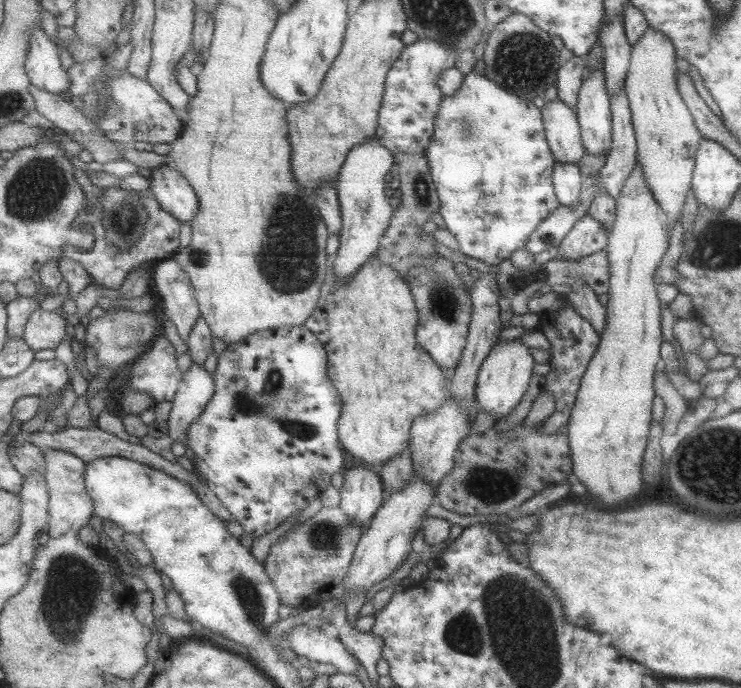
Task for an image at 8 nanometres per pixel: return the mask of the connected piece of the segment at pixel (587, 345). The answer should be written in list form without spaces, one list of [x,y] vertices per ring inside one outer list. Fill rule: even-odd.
[[[568,300],[566,301],[566,305],[558,310],[542,310],[539,313],[541,324],[536,327],[536,330],[542,331],[546,335],[551,346],[549,350],[551,354],[551,359],[549,360],[551,370],[545,375],[543,391],[550,392],[554,396],[555,408],[552,415],[542,422],[543,431],[550,436],[554,436],[567,424],[575,405],[582,377],[601,341],[601,335],[594,330],[592,324],[581,314],[578,314]]]

